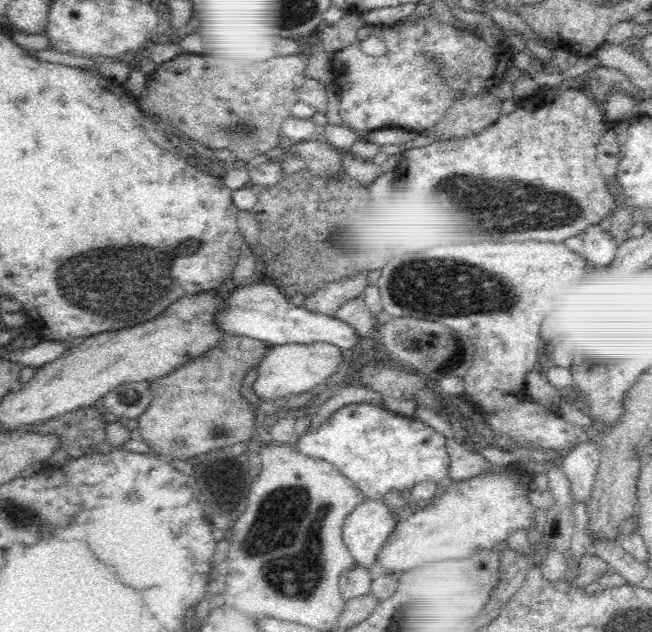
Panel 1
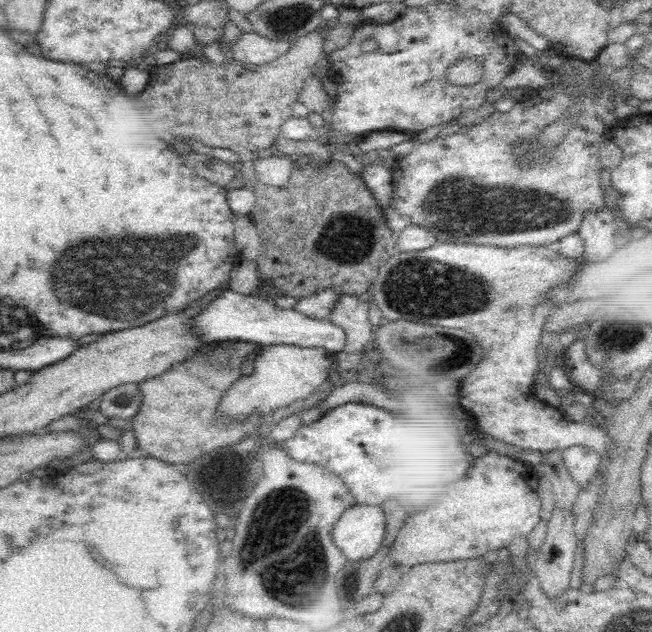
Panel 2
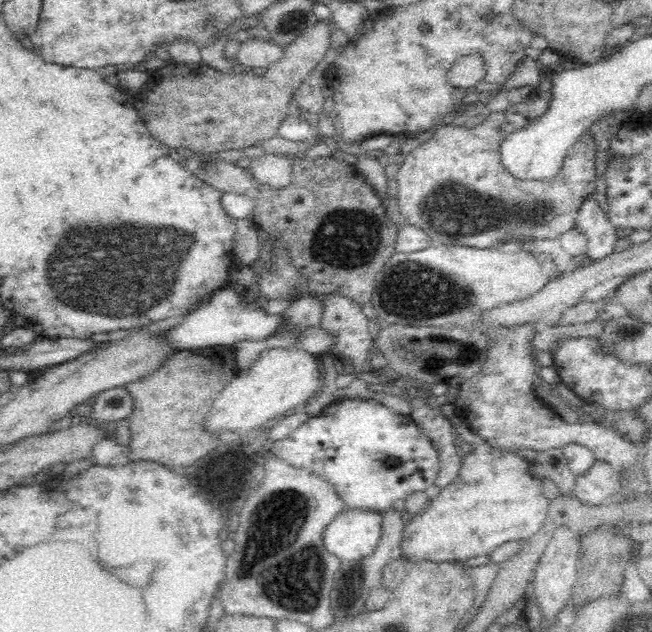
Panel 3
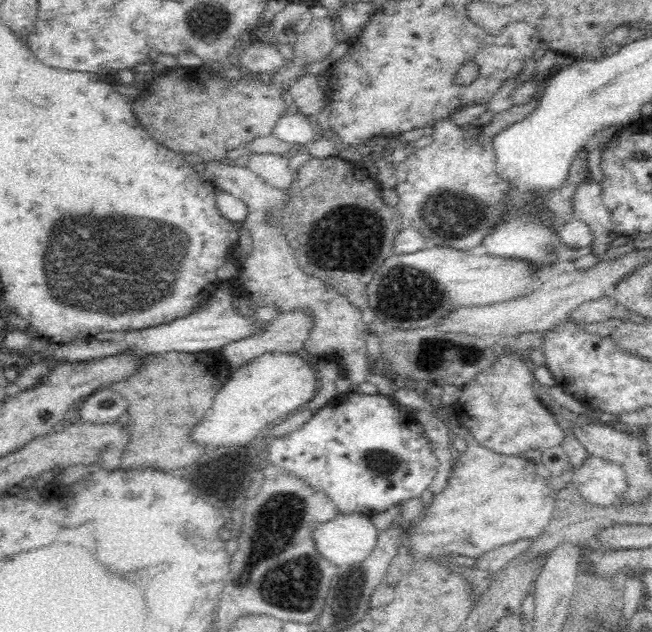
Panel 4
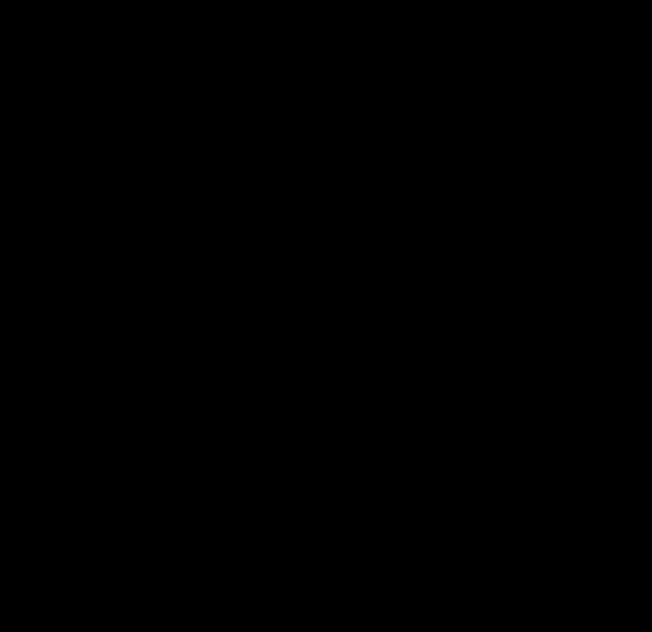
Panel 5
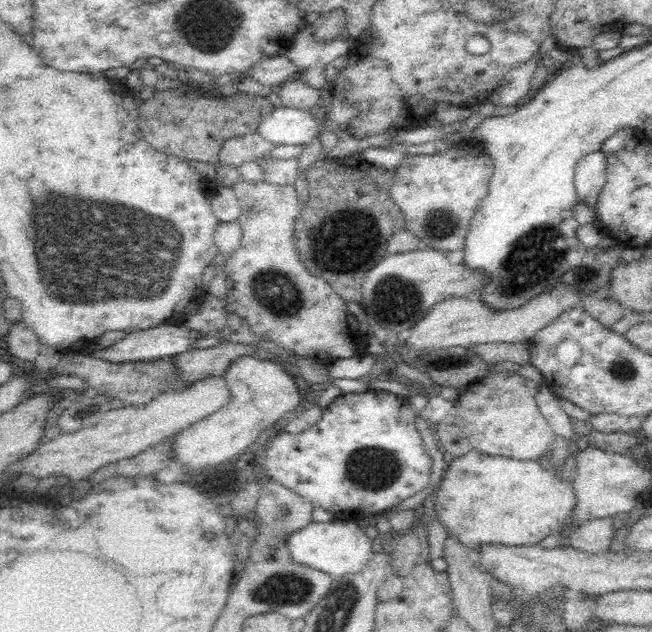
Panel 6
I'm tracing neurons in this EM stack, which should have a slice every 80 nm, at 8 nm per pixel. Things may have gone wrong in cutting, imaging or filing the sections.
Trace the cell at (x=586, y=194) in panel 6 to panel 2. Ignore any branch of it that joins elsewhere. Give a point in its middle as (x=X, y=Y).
(x=600, y=243)

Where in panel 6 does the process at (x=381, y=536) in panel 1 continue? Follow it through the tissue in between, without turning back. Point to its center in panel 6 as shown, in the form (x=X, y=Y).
(x=338, y=549)

